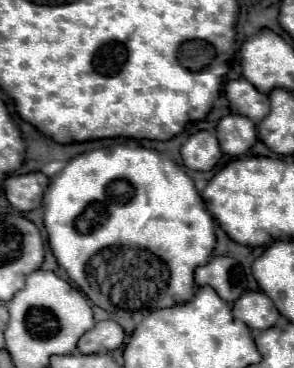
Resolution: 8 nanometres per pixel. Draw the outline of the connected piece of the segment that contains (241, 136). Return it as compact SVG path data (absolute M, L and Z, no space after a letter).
M225 115L217 125L217 139L227 155L241 157L257 141L255 123L243 115Z

